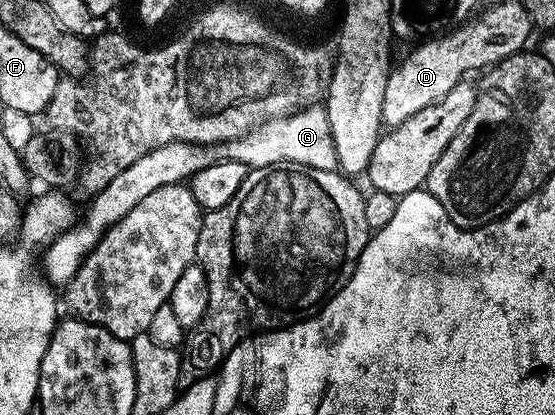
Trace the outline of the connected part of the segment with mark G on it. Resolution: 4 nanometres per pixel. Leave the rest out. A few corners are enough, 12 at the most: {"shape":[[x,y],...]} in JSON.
{"shape":[[309,104],[223,144],[146,152],[47,243],[63,288],[138,200],[217,160],[336,170],[327,109]]}

